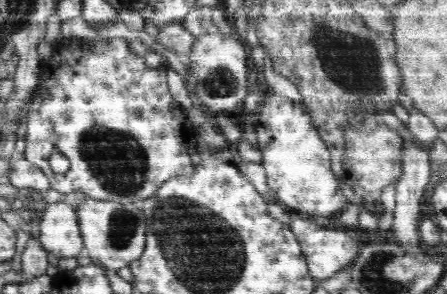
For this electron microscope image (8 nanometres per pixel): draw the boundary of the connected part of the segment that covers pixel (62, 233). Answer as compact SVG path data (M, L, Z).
M64 202L46 203L40 218L41 246L50 258L76 257L83 247L83 238L76 216L76 207Z

